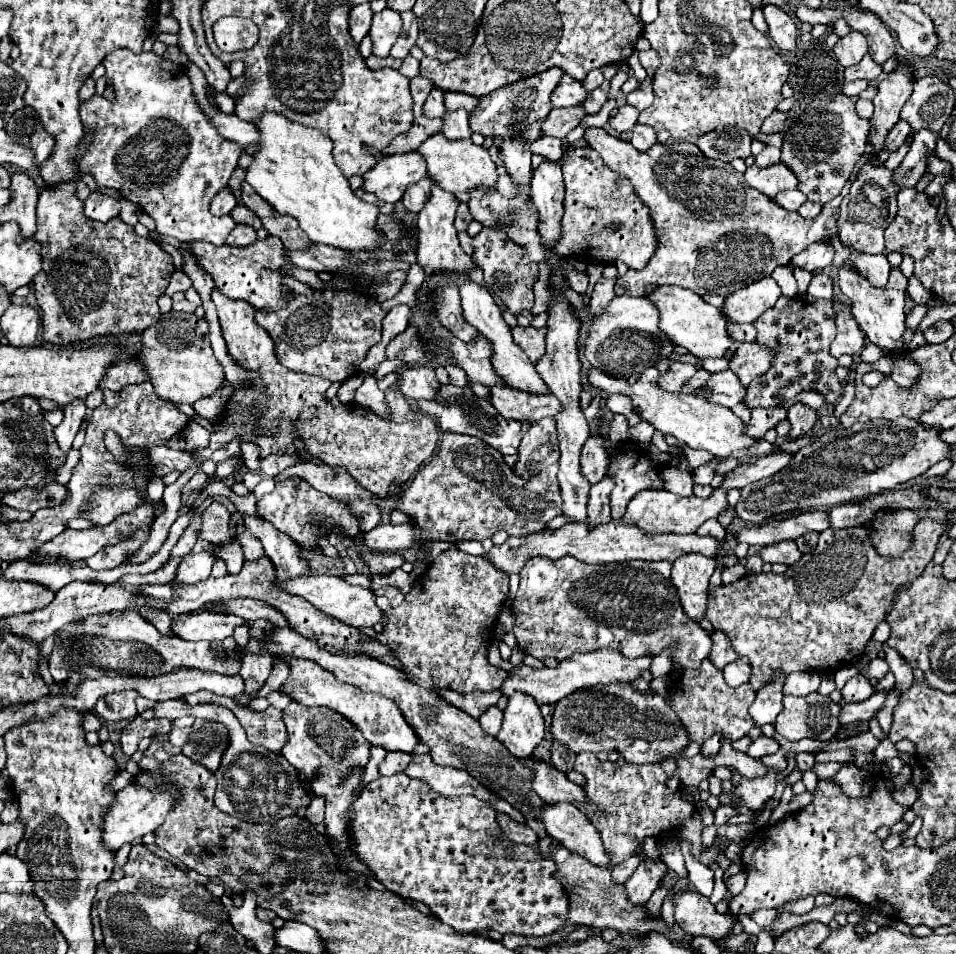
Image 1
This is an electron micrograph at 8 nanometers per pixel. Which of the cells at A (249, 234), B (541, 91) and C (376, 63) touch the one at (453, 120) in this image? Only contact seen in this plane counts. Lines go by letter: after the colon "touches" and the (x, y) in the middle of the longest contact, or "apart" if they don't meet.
A: apart
B: touches (470, 124)
C: apart

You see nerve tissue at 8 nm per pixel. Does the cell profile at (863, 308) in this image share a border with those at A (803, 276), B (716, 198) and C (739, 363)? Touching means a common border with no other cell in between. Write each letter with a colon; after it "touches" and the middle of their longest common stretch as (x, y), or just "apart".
A: apart
B: touches (866, 276)
C: apart

